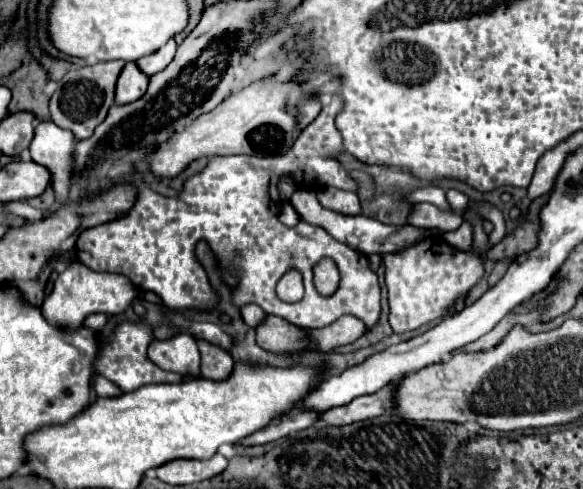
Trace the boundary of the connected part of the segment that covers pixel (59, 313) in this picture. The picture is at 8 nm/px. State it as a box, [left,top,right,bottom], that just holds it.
[42,260,136,330]

